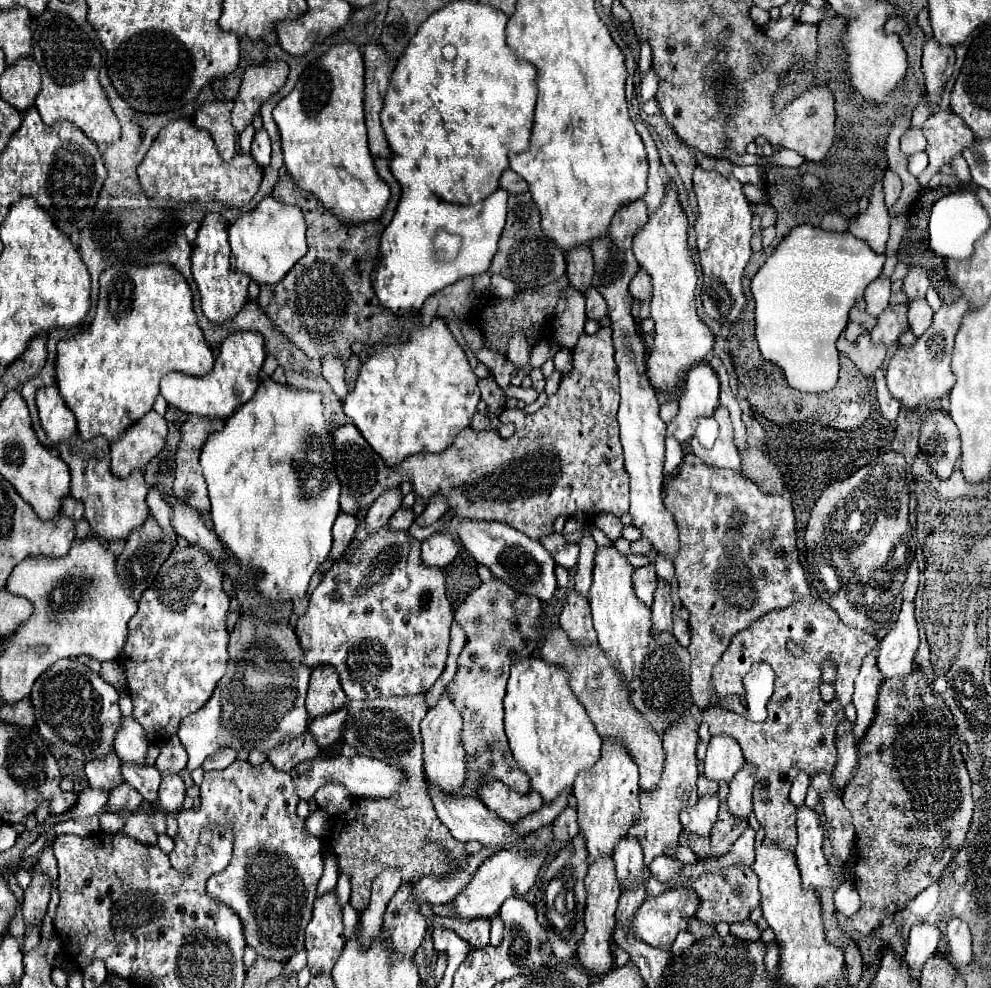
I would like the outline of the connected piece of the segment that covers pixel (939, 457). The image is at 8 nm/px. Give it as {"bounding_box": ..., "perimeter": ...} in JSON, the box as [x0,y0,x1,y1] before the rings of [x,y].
{"bounding_box":[921,412,959,480],"perimeter":[[[927,412],[921,428],[921,452],[937,478],[947,480],[959,462],[959,430],[947,412]]]}

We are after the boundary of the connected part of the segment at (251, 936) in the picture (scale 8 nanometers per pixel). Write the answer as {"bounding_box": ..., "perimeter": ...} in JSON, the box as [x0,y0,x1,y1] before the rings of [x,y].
{"bounding_box":[169,760,323,962],"perimeter":[[[235,760],[225,770],[205,772],[199,806],[177,814],[179,836],[175,838],[175,850],[169,854],[175,870],[187,872],[201,832],[207,826],[231,828],[233,858],[223,872],[209,876],[205,890],[241,918],[247,944],[259,956],[277,962],[287,962],[303,948],[315,888],[323,874],[321,840],[305,830],[305,820],[295,812],[297,802],[299,796],[295,796],[291,776],[279,772],[271,762],[253,768],[249,762]]]}

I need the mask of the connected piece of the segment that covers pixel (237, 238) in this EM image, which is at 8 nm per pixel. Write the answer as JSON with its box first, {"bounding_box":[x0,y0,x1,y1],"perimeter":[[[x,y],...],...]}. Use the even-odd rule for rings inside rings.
{"bounding_box":[229,196,307,286],"perimeter":[[[273,196],[263,198],[253,212],[243,214],[235,224],[229,226],[231,270],[247,274],[259,286],[277,284],[307,252],[305,230],[307,224],[303,212],[297,206],[287,206]]]}

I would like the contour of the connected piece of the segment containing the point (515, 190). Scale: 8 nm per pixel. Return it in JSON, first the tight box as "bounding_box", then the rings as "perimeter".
{"bounding_box":[501,170,527,194],"perimeter":[[[505,170],[501,176],[501,188],[507,190],[509,194],[519,194],[519,192],[527,192],[527,182],[519,178],[513,170]]]}

